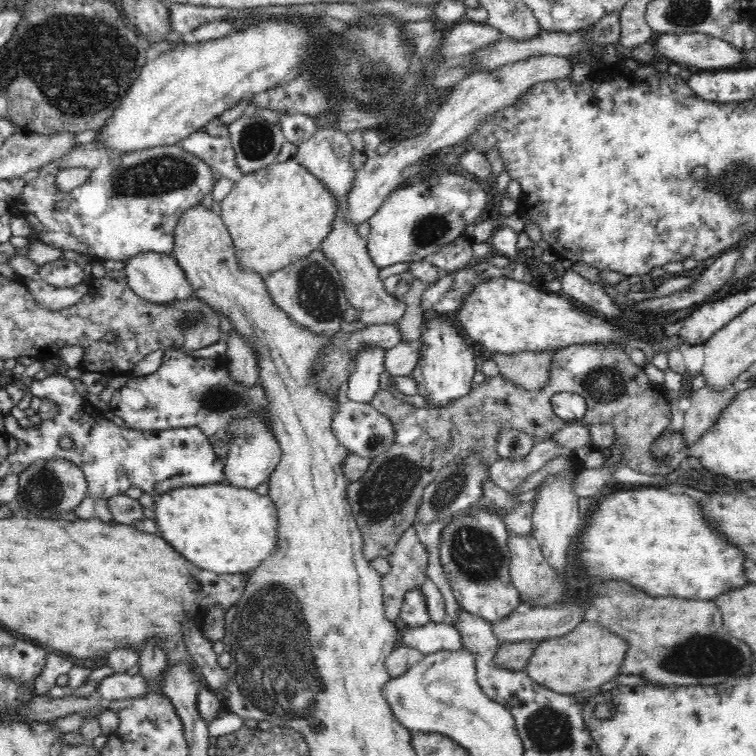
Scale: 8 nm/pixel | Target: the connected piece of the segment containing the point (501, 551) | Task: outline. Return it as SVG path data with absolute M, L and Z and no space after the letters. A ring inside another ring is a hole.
M477 509L459 517L458 522L446 523L439 539L439 559L456 601L466 612L495 624L523 602L510 578L508 530L496 509Z

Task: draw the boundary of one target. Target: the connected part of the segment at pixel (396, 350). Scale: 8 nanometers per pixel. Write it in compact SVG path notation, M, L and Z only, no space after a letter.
M420 340L412 342L400 342L394 348L387 350L385 357L385 370L390 372L392 377L411 377L414 368L418 365L421 356Z

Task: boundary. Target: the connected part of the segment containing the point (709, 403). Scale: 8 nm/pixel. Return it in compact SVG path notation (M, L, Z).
M734 384L724 390L704 386L692 393L690 404L684 408L681 430L686 446L692 446L709 428L716 424L722 411L741 392L744 384Z

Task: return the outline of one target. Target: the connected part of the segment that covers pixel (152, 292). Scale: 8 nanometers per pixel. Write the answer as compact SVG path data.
M150 252L136 254L136 256L126 260L122 274L128 279L128 285L132 287L132 291L150 302L167 304L195 296L186 273L180 268L174 256L171 255Z

